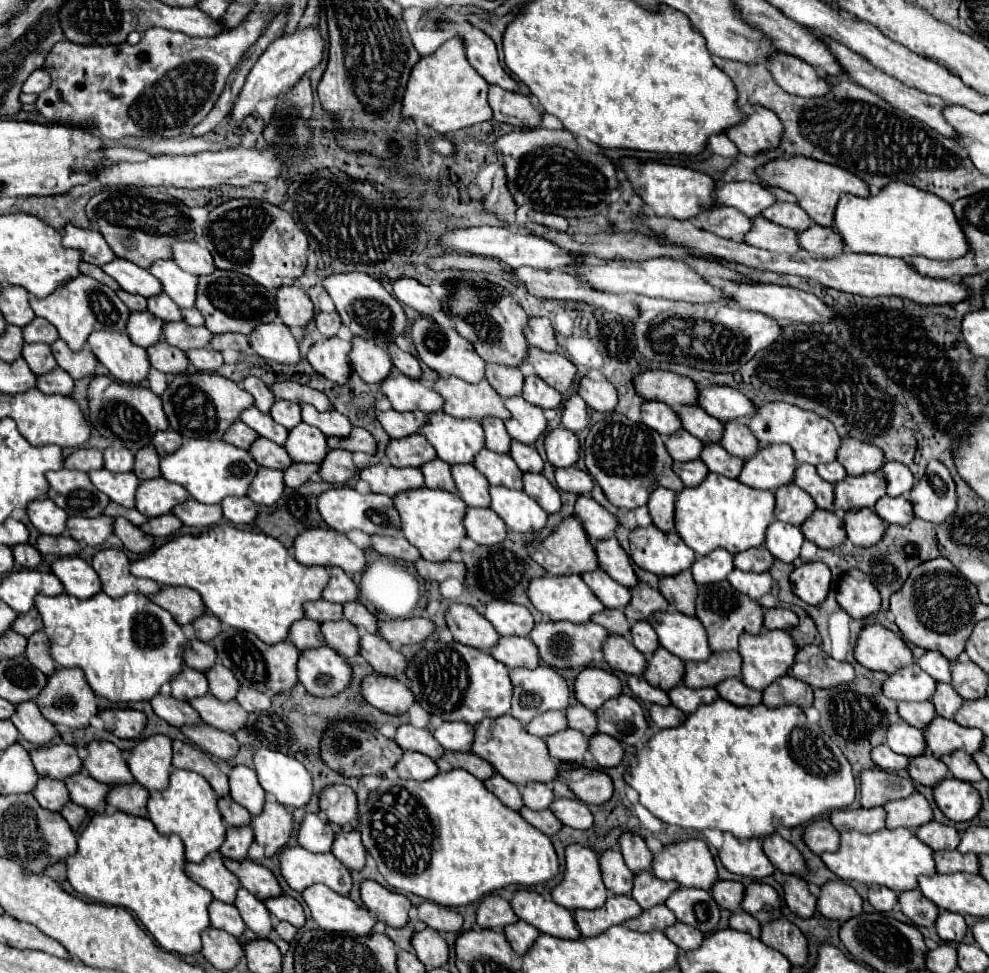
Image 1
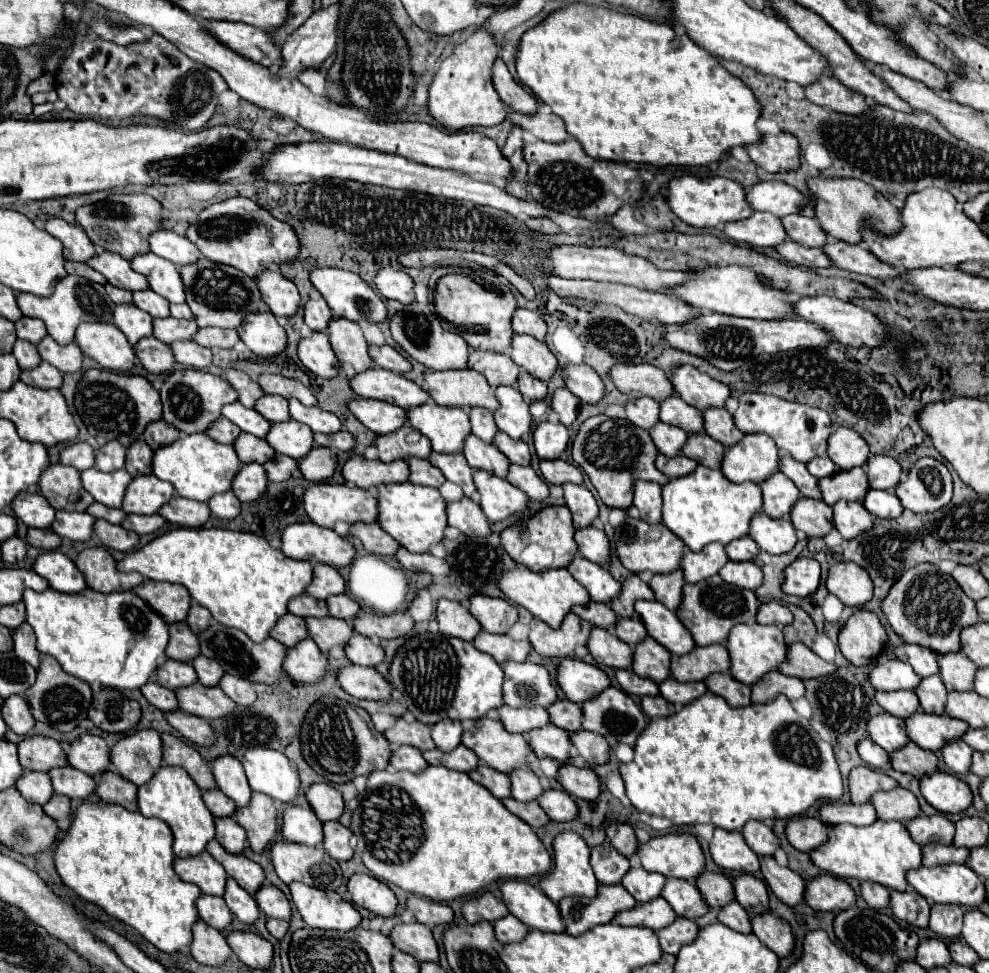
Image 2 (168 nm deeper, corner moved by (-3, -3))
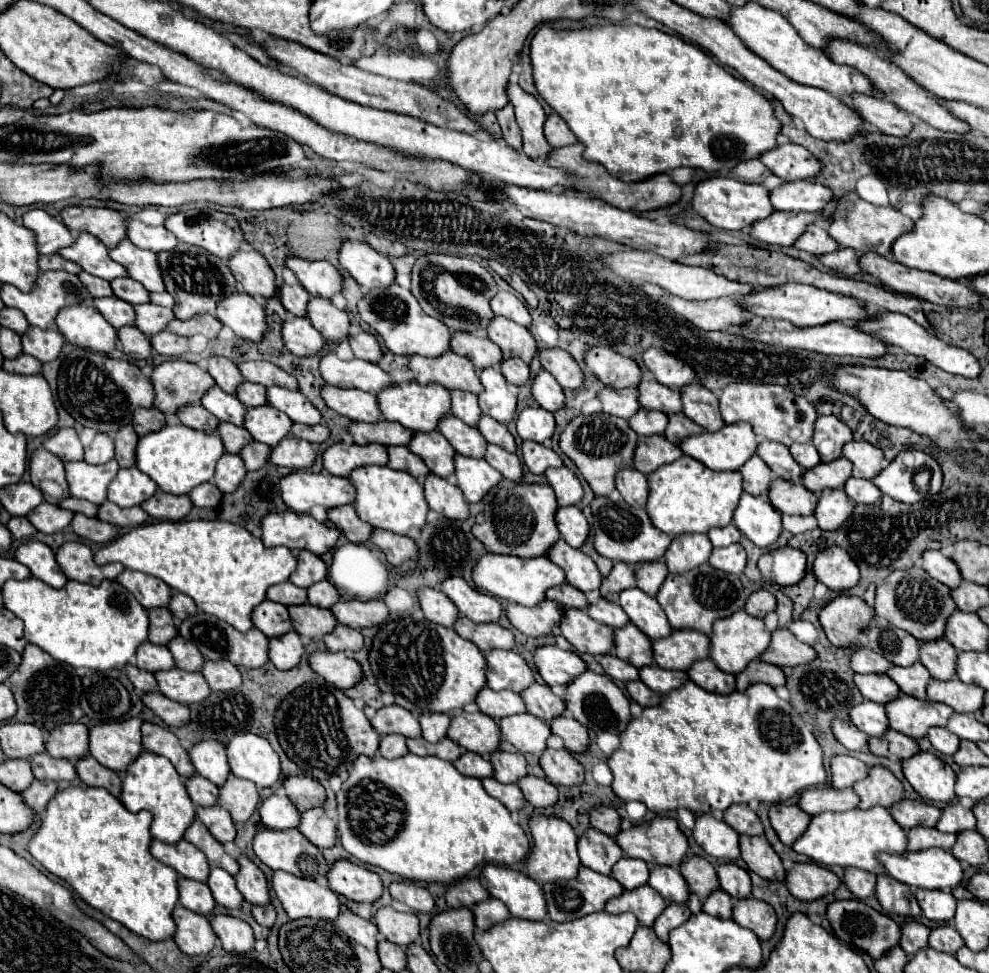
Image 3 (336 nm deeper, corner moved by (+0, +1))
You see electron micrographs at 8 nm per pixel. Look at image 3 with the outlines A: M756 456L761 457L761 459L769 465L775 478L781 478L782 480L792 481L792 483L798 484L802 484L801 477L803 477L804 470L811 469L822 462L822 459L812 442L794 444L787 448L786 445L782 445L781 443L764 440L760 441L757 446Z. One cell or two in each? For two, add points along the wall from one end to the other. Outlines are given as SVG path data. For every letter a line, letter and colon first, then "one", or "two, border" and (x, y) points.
A: two, border (788, 448), (794, 460), (803, 470)

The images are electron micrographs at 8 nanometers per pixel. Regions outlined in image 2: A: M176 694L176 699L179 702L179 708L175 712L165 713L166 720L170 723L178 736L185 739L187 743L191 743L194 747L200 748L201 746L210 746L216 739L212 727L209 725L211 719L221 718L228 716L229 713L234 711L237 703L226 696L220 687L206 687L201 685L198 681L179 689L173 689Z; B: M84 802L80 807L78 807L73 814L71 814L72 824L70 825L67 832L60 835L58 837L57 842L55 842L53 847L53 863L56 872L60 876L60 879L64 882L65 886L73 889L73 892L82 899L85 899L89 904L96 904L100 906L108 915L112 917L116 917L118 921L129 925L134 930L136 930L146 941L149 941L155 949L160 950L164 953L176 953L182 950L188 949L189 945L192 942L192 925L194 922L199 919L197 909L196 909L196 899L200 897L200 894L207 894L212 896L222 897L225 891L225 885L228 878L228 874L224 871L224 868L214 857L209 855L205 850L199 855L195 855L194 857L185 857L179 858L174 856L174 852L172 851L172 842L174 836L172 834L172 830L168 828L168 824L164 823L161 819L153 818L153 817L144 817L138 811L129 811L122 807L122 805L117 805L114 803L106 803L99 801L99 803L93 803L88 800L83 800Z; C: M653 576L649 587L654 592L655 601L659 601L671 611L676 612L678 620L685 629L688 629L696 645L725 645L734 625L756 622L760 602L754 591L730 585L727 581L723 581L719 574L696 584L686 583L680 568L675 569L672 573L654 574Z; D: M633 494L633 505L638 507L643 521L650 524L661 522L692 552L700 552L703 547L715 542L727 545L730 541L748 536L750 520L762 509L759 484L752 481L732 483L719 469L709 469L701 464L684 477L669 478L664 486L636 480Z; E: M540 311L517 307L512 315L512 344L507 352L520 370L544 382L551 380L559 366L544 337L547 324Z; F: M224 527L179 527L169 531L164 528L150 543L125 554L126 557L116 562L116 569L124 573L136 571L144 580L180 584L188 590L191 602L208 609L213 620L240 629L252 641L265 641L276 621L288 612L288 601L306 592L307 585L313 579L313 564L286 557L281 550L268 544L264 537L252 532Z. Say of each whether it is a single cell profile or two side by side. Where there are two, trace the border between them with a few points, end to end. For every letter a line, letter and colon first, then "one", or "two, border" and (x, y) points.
A: two, border (179, 709), (200, 716), (208, 721)
B: two, border (175, 857), (172, 862), (173, 870), (183, 880), (195, 884), (201, 893)
C: two, border (685, 582), (682, 585), (680, 601), (675, 610)
D: two, border (662, 486), (661, 504), (661, 521)
E: two, border (513, 333), (531, 334), (543, 341)
F: one

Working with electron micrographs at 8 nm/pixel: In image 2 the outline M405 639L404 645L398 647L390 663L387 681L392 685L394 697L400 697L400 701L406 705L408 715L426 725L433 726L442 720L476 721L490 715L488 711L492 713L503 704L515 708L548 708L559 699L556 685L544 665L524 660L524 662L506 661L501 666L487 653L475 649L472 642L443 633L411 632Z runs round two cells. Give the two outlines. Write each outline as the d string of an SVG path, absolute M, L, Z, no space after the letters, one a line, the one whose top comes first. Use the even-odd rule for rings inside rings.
M424 631L424 633L411 632L405 639L404 645L398 647L398 651L390 663L387 681L392 685L394 697L400 697L400 701L406 705L410 717L429 726L442 720L461 722L473 719L476 721L490 715L488 711L492 713L504 704L502 666L487 653L475 649L472 642L460 640L458 637L450 637L443 633L430 633L430 631Z
M506 661L502 665L504 704L515 708L548 708L558 701L556 685L544 665Z

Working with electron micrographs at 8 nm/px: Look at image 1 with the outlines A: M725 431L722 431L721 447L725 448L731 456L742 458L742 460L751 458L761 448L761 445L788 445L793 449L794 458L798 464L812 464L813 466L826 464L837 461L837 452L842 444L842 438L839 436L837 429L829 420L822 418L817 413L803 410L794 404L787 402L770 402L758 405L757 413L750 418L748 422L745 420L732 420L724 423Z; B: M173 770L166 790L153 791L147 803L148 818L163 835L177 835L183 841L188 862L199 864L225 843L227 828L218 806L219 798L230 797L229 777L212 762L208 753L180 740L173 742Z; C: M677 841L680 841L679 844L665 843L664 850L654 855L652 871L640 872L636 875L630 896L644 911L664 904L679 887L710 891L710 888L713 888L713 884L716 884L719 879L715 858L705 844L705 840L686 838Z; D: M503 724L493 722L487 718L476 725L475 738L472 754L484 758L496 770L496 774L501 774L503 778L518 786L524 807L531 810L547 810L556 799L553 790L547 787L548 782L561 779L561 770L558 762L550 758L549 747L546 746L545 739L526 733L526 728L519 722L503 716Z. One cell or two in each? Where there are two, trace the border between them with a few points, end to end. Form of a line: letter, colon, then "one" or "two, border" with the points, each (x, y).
A: two, border (747, 422), (753, 435), (761, 444)
B: two, border (174, 769), (181, 768), (195, 771), (210, 785), (219, 797)
C: two, border (651, 873), (660, 879), (674, 880), (680, 886)
D: two, border (546, 785), (542, 782), (530, 781), (519, 788)

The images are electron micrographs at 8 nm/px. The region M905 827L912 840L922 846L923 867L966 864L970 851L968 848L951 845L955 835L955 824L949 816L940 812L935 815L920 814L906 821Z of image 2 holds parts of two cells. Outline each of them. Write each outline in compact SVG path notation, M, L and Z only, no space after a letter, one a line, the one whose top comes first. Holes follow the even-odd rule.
M940 812L916 815L905 822L905 827L912 840L920 846L935 843L950 845L955 835L955 824L949 816Z
M941 843L922 846L921 863L923 867L933 868L935 865L966 864L970 851L968 848L944 845Z

